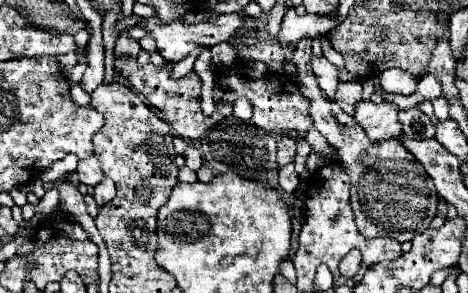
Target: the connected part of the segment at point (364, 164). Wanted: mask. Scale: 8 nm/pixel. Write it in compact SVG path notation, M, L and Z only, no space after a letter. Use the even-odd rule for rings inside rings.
M302 39L292 47L290 61L296 65L298 85L302 93L312 101L310 113L314 119L314 127L328 139L328 143L336 149L336 159L350 175L350 205L354 209L354 221L358 231L364 237L394 237L398 243L412 241L416 233L422 233L430 227L430 221L436 217L438 193L428 173L424 173L422 165L400 145L400 141L390 139L382 143L374 143L366 137L362 129L338 125L332 117L328 117L328 99L318 89L316 77L310 71L312 61L312 39Z

